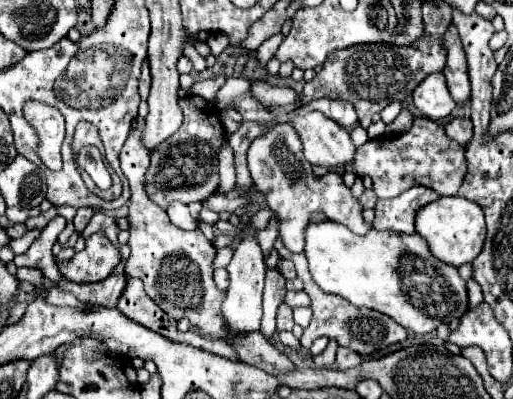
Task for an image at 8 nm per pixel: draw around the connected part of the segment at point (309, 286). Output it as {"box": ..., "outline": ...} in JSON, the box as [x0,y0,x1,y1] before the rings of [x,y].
{"box":[275,239,407,357],"outline":[[[281,239],[275,241],[275,249],[279,251],[279,255],[283,259],[291,259],[295,263],[295,269],[297,269],[297,277],[305,283],[305,289],[307,289],[307,295],[311,297],[311,309],[313,309],[313,319],[309,323],[309,327],[303,331],[303,337],[299,339],[301,341],[301,353],[307,353],[311,343],[317,339],[317,337],[329,337],[329,339],[335,339],[339,345],[343,347],[349,347],[353,351],[357,351],[359,355],[367,357],[371,355],[373,351],[379,351],[387,345],[393,345],[393,343],[399,343],[407,337],[407,329],[403,329],[399,323],[395,323],[391,317],[379,313],[379,311],[373,311],[373,309],[361,309],[361,307],[353,307],[351,303],[347,303],[347,299],[341,299],[339,295],[331,295],[331,293],[325,293],[321,291],[315,281],[311,279],[309,271],[307,271],[307,259],[303,253],[295,255],[287,249],[283,249],[283,243]]]}

